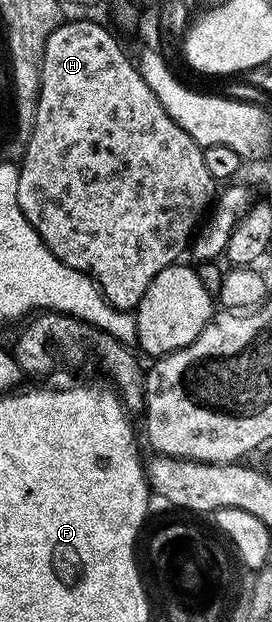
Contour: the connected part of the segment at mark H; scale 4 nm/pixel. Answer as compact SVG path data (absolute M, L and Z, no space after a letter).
M72 20L63 22L46 38L44 53L38 64L40 70L40 93L37 97L37 114L34 130L27 148L23 149L24 161L19 161L20 177L18 178L18 206L22 214L34 226L42 242L66 266L86 274L100 285L105 300L121 312L132 312L140 304L146 286L154 274L162 274L166 266L177 263L180 256L189 251L194 233L201 227L206 213L213 207L218 196L218 181L206 167L204 148L182 128L170 114L162 108L161 102L154 96L150 86L139 76L139 70L133 57L124 53L124 48L112 37L108 28L103 28L96 20Z

